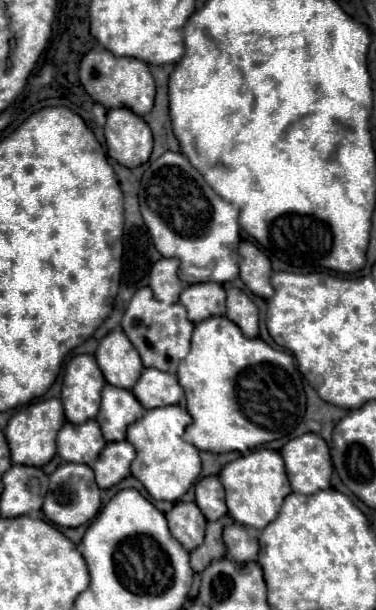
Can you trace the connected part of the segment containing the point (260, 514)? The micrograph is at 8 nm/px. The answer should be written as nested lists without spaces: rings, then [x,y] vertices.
[[[267,448],[253,450],[251,454],[225,464],[219,474],[219,480],[225,488],[229,516],[237,524],[257,528],[257,530],[263,530],[269,522],[277,518],[277,512],[285,496],[291,492],[287,472],[285,472],[285,462],[281,460],[281,454],[277,450],[267,450]]]

